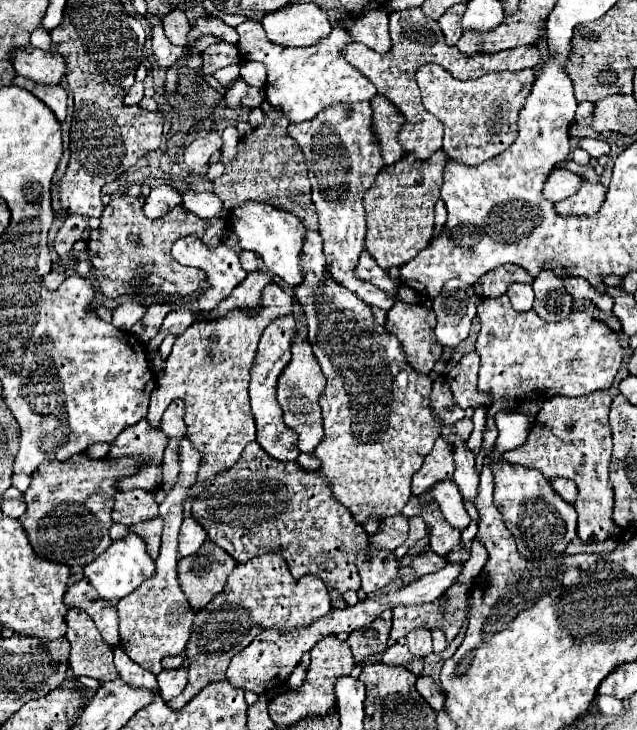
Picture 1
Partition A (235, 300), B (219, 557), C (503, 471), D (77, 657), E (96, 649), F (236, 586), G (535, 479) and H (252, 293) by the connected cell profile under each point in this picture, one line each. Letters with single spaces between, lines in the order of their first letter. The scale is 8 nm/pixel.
A H
B
C G
D E
F

